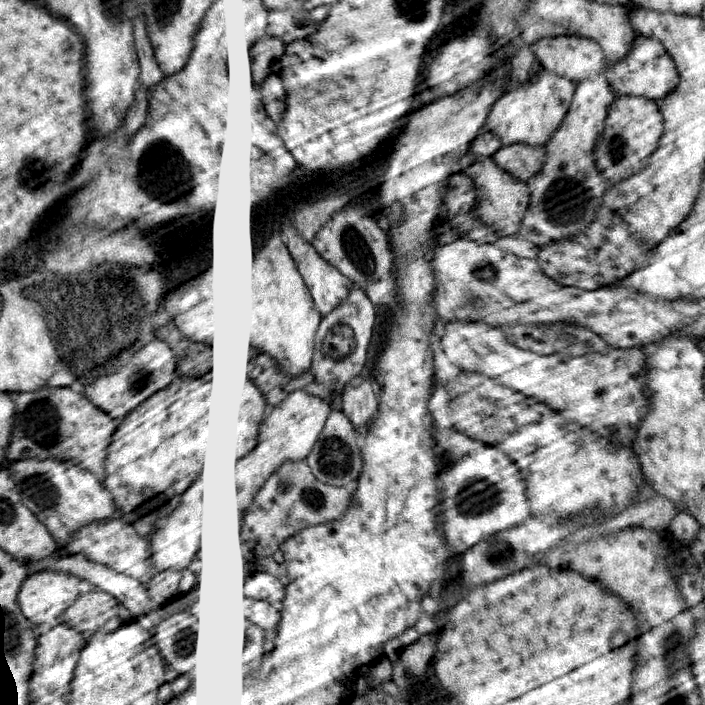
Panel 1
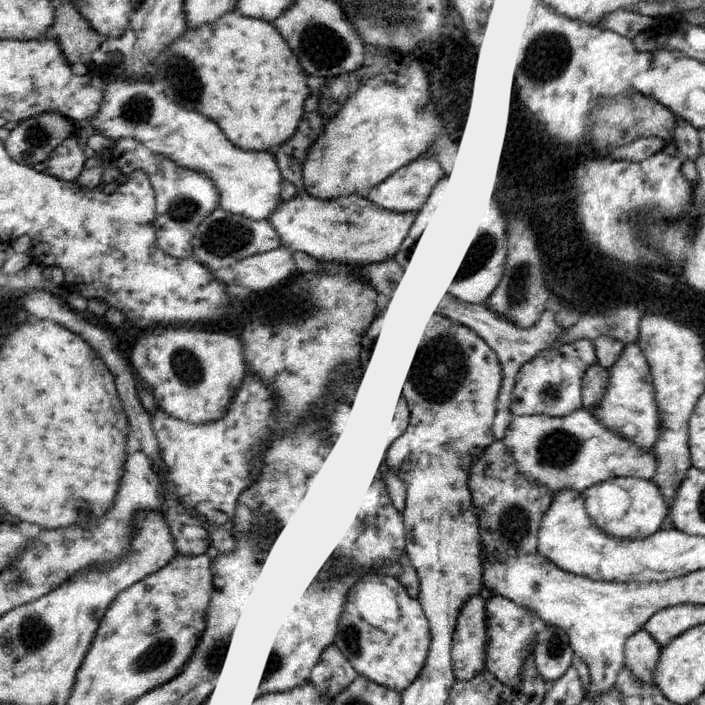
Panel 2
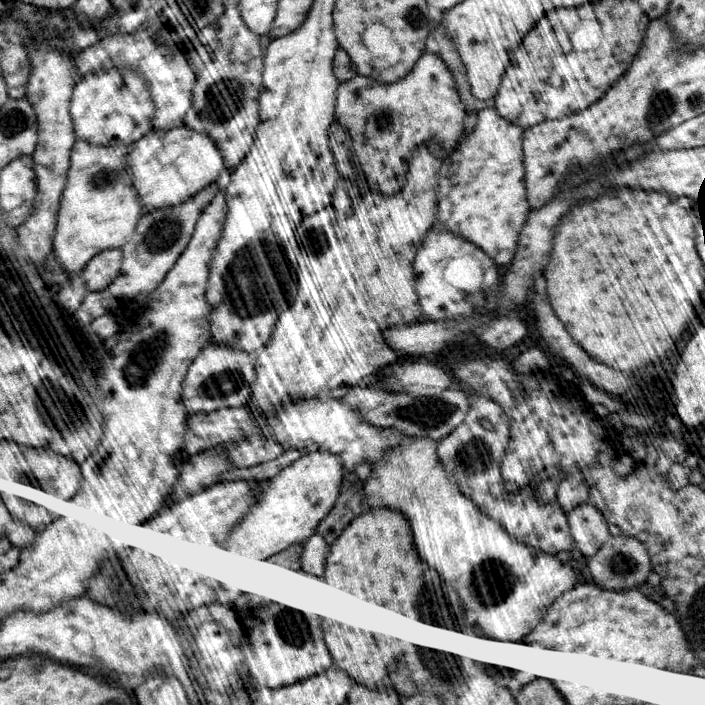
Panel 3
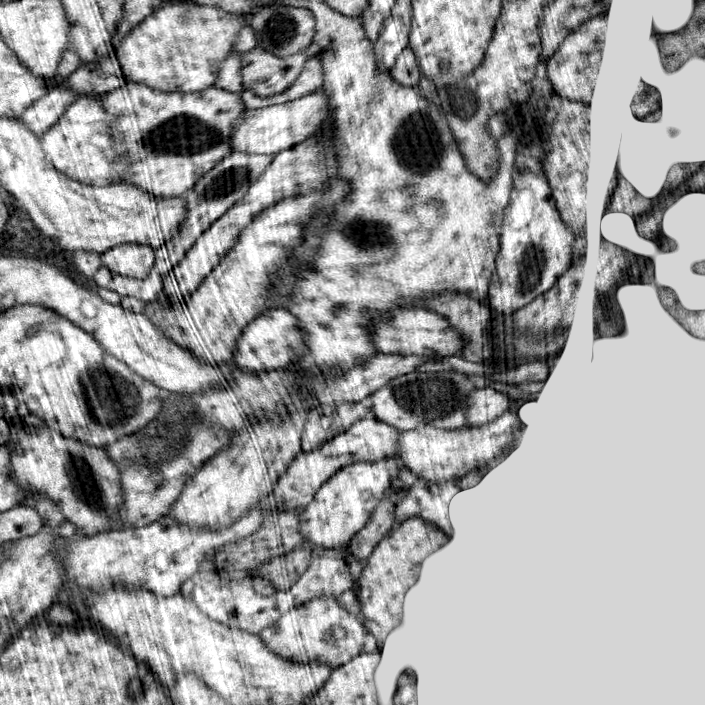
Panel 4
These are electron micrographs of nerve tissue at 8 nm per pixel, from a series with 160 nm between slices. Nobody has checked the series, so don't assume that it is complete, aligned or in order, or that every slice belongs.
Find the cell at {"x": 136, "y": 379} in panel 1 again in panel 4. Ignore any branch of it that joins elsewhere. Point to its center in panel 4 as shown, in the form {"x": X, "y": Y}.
{"x": 323, "y": 633}

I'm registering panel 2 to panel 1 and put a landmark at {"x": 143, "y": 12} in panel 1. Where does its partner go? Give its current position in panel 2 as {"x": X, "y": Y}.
{"x": 692, "y": 11}

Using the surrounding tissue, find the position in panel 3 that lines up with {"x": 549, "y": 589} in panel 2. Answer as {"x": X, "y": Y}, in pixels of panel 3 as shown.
{"x": 191, "y": 41}

